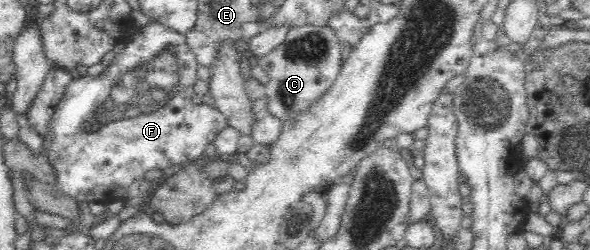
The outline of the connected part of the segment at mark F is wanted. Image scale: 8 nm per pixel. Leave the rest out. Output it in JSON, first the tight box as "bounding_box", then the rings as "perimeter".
{"bounding_box":[41,20,228,205],"perimeter":[[[152,20],[139,32],[131,33],[122,52],[115,55],[112,64],[98,76],[76,75],[54,108],[47,131],[41,135],[42,151],[51,169],[55,170],[57,193],[75,202],[94,201],[105,205],[120,200],[133,181],[147,171],[160,169],[169,173],[188,161],[203,157],[205,147],[228,126],[228,122],[217,107],[191,101],[198,67],[195,55],[185,43],[185,36]]]}

